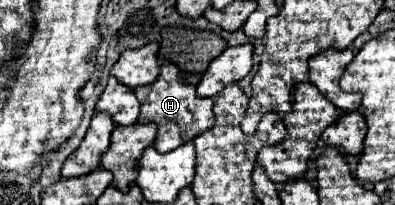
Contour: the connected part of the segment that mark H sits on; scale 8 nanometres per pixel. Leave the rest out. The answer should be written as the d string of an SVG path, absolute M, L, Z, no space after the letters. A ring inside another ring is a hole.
M163 70L163 74L161 74L153 84L135 88L135 96L137 96L139 104L141 104L139 122L155 122L155 124L159 126L157 138L155 138L155 144L153 144L159 152L171 152L171 150L179 148L181 144L193 140L195 136L207 132L207 130L215 124L215 116L213 116L213 98L199 98L197 92L195 92L195 86L197 86L199 78L201 78L199 74L189 74L189 76L187 76L187 74L179 74L179 76L175 76L173 72Z

